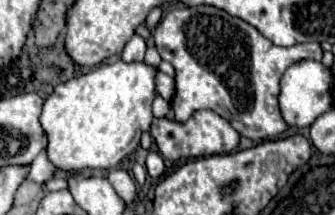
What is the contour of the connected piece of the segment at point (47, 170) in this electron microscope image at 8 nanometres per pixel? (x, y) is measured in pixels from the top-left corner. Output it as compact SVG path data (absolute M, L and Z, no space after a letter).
M42 150L42 152L34 158L34 162L30 164L28 180L34 180L34 182L38 182L38 184L44 184L46 180L50 180L50 178L56 174L56 170L58 170L58 168L50 162L46 150Z

